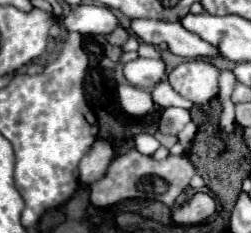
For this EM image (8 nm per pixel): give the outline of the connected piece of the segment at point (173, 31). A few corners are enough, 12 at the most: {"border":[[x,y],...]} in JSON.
{"border":[[131,19],[135,37],[167,43],[185,59],[213,59],[219,51],[179,23]]}

